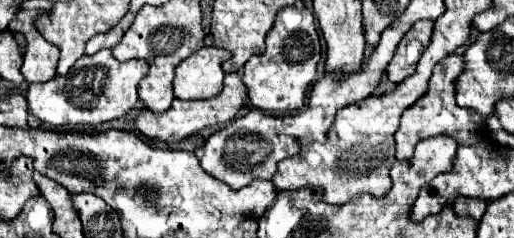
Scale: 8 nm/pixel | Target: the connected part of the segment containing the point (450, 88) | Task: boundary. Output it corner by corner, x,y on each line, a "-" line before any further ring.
451,54
449,58
443,58
433,70
427,94
403,112
401,126
395,134
397,158
399,160
411,158
413,150
415,150
415,144
419,140
425,140
425,138
431,138
431,136
437,136
437,134
449,134
461,146
473,146
473,144
477,144
485,138
485,120
477,112
461,108
455,102
455,82
461,76
461,70
463,70
463,56

